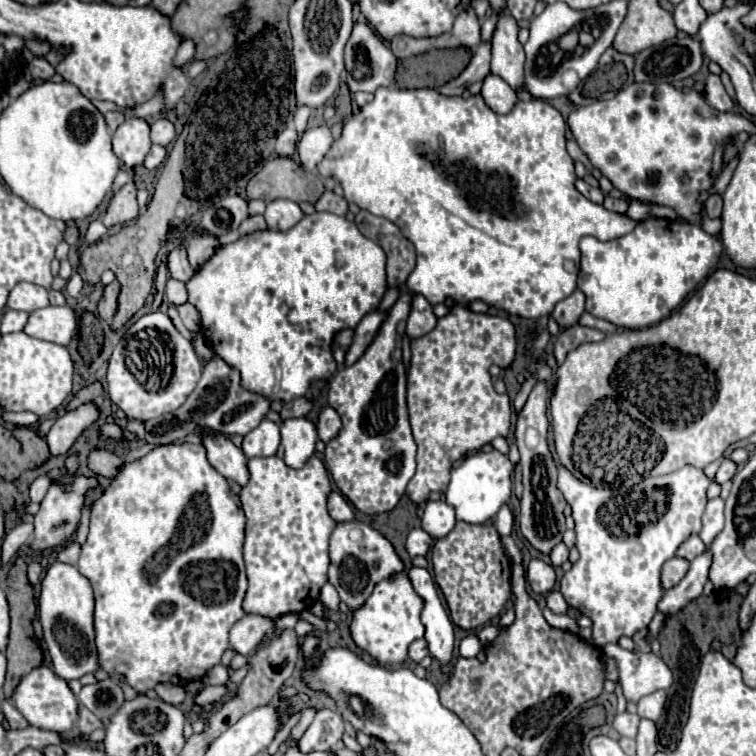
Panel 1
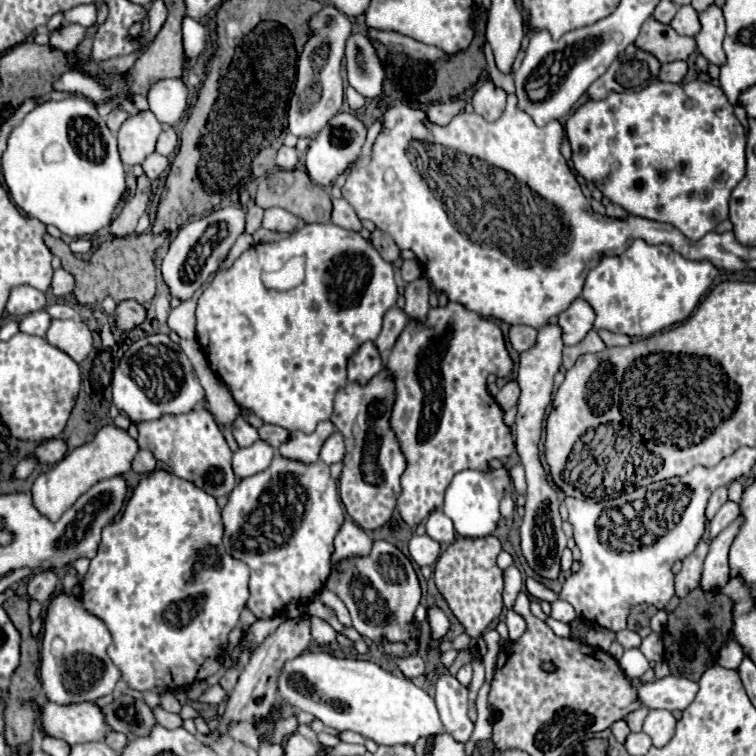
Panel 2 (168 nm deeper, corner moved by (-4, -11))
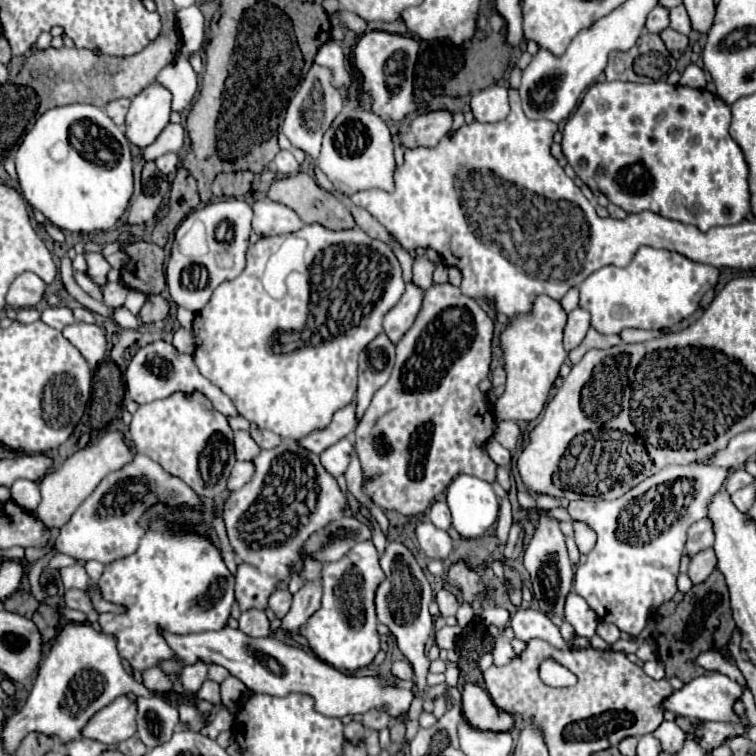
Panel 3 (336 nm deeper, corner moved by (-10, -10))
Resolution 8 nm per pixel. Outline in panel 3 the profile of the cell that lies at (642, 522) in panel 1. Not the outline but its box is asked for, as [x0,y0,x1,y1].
[568,466,728,636]

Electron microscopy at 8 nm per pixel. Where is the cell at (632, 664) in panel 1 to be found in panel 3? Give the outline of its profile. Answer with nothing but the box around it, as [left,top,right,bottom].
[664,674,742,722]

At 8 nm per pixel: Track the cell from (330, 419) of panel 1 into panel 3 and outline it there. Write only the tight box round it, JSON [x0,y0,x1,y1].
[320,438,352,476]

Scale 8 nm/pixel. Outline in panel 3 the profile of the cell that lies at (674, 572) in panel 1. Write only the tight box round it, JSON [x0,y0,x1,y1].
[688,548,716,584]

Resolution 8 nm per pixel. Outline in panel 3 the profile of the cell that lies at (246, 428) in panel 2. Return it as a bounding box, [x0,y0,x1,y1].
[234,432,260,460]

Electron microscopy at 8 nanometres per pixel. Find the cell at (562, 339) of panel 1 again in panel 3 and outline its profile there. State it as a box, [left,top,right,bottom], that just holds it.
[570,328,620,364]

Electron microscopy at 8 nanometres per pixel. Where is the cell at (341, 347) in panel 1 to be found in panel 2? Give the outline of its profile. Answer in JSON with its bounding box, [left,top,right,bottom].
[348,341,382,383]

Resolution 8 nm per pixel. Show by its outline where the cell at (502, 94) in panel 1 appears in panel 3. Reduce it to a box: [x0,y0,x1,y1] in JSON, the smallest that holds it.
[470,84,508,122]

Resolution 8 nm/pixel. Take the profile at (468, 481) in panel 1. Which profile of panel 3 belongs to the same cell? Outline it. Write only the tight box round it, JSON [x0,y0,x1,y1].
[446,474,500,538]

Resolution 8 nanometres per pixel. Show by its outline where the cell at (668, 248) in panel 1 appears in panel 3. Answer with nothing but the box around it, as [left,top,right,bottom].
[580,246,718,334]

